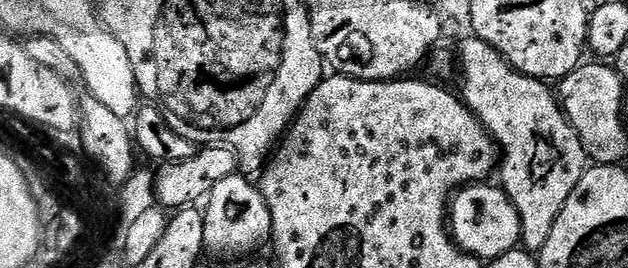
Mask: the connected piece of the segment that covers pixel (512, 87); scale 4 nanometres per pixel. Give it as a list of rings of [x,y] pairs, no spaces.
[[[468,36],[461,44],[460,54],[458,50],[458,78],[459,74],[459,97],[487,128],[489,136],[498,147],[498,182],[520,217],[520,241],[523,249],[539,252],[546,240],[550,240],[554,220],[558,220],[570,192],[574,192],[578,180],[582,180],[590,165],[588,154],[582,148],[582,140],[568,123],[564,107],[560,105],[560,99],[554,93],[553,87],[551,90],[547,81],[518,72],[493,46],[486,44],[481,38]]]

